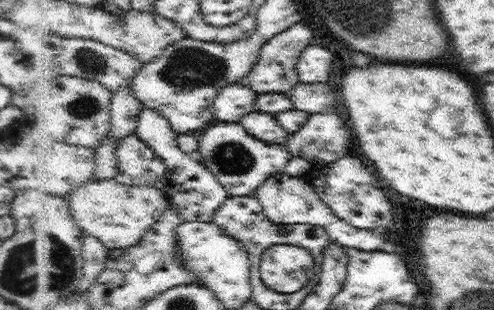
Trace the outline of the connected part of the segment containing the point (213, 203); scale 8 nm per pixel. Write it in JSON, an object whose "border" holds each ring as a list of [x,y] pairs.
{"border":[[[145,105],[144,112],[140,114],[137,135],[142,137],[142,140],[166,161],[168,180],[172,184],[171,190],[166,196],[173,204],[177,204],[180,215],[192,222],[214,222],[216,214],[226,204],[226,200],[230,199],[231,194],[220,182],[219,177],[212,172],[212,169],[208,168],[203,158],[183,151],[179,146],[179,132],[171,120],[158,109]]]}

